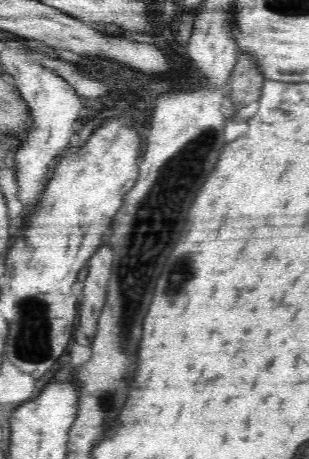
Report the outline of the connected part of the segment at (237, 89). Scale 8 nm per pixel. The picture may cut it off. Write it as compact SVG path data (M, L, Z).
M241 55L237 61L231 83L229 83L229 97L235 107L247 107L251 101L257 101L263 87L263 75L257 67L257 61L251 55Z

